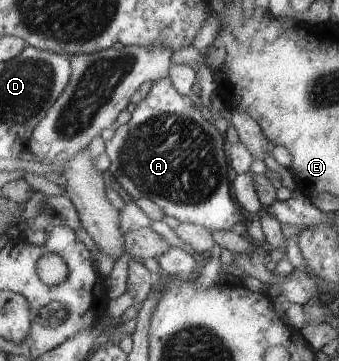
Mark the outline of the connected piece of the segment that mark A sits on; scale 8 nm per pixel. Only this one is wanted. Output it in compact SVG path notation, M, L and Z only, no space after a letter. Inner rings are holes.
M169 77L155 81L146 97L137 104L131 119L118 126L112 139L106 143L105 154L112 160L109 177L113 177L135 200L152 200L166 216L173 217L178 222L193 223L212 231L230 231L235 224L247 226L246 214L242 214L242 208L238 206L238 202L234 202L233 186L227 180L225 134L219 132L214 124L204 120L200 109L190 95L181 94L174 87Z

